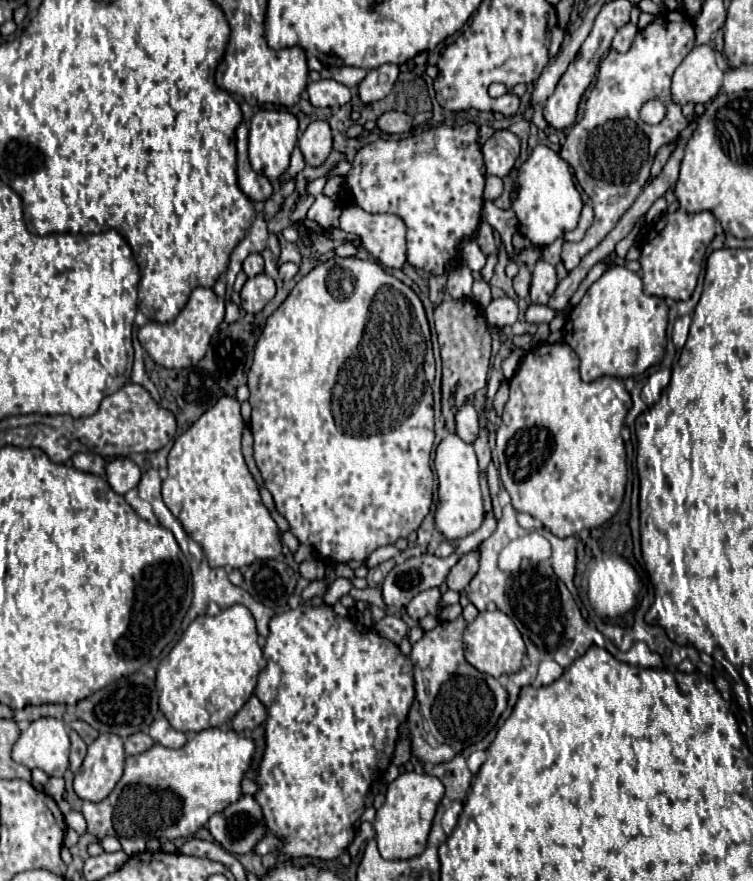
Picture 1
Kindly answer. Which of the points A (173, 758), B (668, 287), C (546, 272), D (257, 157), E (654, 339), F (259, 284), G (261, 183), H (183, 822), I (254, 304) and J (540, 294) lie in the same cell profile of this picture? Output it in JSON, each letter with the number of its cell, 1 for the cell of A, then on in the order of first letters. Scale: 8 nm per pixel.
{"A":1,"B":2,"C":3,"D":4,"E":5,"F":6,"G":7,"H":1,"I":6,"J":3}

